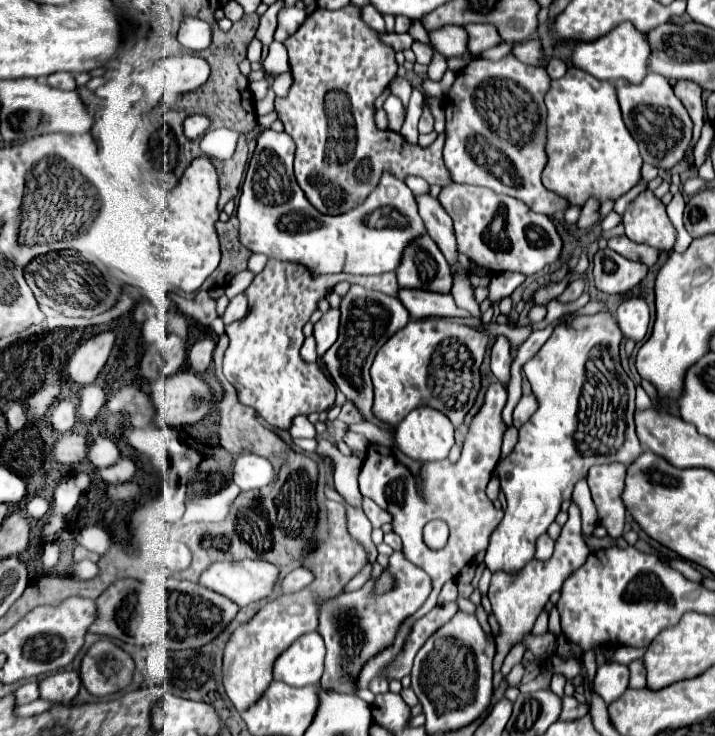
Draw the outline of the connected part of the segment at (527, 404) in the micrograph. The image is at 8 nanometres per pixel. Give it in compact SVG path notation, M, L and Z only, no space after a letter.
M532 393L530 395L524 395L520 399L520 403L516 405L516 409L514 409L514 425L516 427L522 427L522 423L532 417L532 413L536 411L536 407L538 407L536 395L532 395Z

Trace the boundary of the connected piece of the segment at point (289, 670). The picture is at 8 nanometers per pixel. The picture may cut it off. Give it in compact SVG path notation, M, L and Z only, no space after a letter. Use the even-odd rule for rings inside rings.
M316 631L306 633L276 659L274 679L292 687L316 685L324 673L324 655L326 647L320 635Z

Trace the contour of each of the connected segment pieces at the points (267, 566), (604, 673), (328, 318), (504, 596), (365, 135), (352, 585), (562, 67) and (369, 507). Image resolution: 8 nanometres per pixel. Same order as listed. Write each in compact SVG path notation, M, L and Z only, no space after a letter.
M240 559L236 563L232 561L232 563L210 565L202 573L198 583L220 593L220 595L226 595L228 599L232 599L234 603L244 607L244 605L250 605L250 603L256 603L256 601L262 601L262 599L268 599L270 595L274 595L280 577L282 577L280 567L276 567L274 563L268 563L264 559Z
M604 663L598 667L592 691L604 699L606 705L616 701L628 689L628 667L618 663Z
M328 309L322 315L322 319L314 323L314 339L316 339L318 357L322 357L338 339L338 321L340 321L340 311Z
M572 503L570 509L568 509L568 521L566 525L562 527L562 533L556 541L556 547L554 547L554 555L548 559L548 561L530 561L518 577L512 577L512 575L506 575L506 573L494 573L492 575L492 583L490 583L490 591L488 591L488 599L492 603L492 613L500 625L500 633L496 635L496 657L494 657L494 673L500 675L500 667L502 667L502 661L504 657L508 655L508 651L520 643L520 639L524 635L528 635L534 627L534 621L538 619L538 615L542 613L544 605L548 603L550 595L560 591L564 579L576 569L580 567L590 549L588 545L584 543L584 537L582 537L582 519L580 519L580 509Z
M346 5L344 9L336 11L318 7L306 17L306 21L298 27L298 31L284 41L284 45L288 49L294 83L286 97L276 97L274 109L278 113L278 119L284 123L284 131L296 141L296 159L294 159L296 181L306 193L306 199L320 213L340 215L344 211L358 207L378 187L380 177L384 173L392 173L400 181L404 181L408 175L418 175L426 179L430 185L444 187L450 183L450 175L442 159L446 137L444 133L440 133L430 147L422 149L420 145L408 143L396 131L390 129L382 131L376 127L374 103L382 95L386 85L396 77L398 63L394 59L396 51L390 45L384 45L380 41L380 33L370 29L362 21L360 7Z
M366 563L366 567L346 585L346 589L344 591L354 591L354 589L360 589L368 579L370 579L370 575L372 575L372 563Z
M552 59L552 61L548 63L546 71L548 71L548 75L550 75L552 79L560 79L560 77L564 77L564 75L566 75L568 67L566 67L566 63L564 63L564 61L560 61L560 59Z
M364 497L362 499L362 509L364 509L364 513L368 515L368 519L372 521L372 525L374 527L380 527L380 525L384 525L384 523L390 523L392 521L392 515L388 513L388 511L384 511L384 509L380 509L372 499L368 499L368 497Z

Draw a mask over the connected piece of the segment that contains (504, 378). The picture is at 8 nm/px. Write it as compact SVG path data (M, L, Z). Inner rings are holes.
M498 335L492 347L492 373L504 385L510 379L510 343L504 335Z

